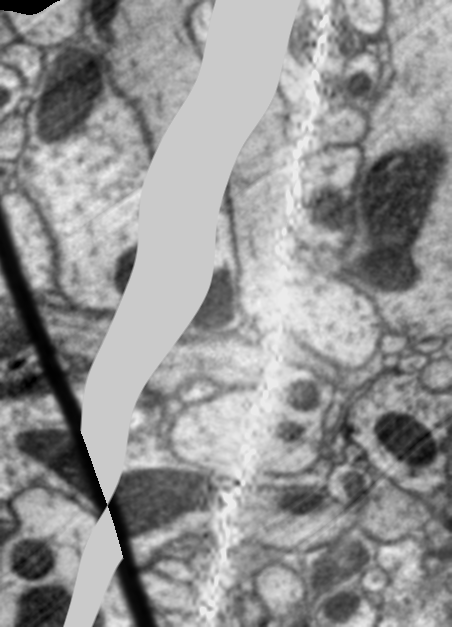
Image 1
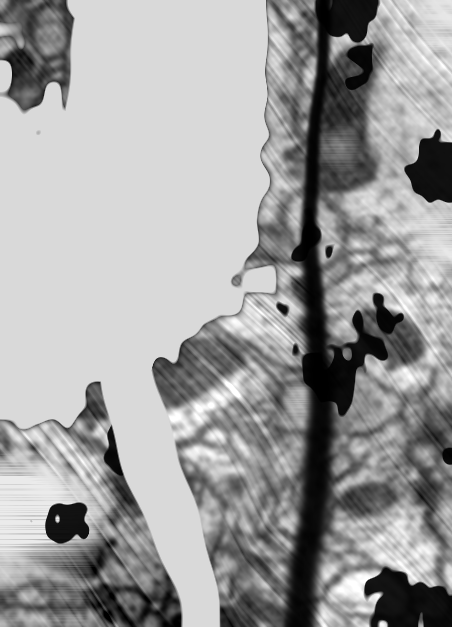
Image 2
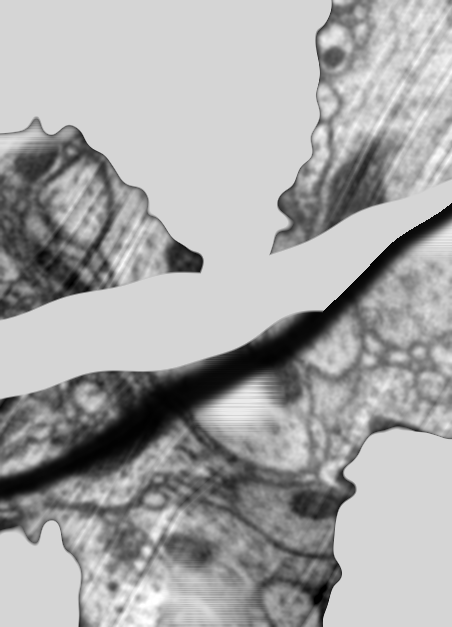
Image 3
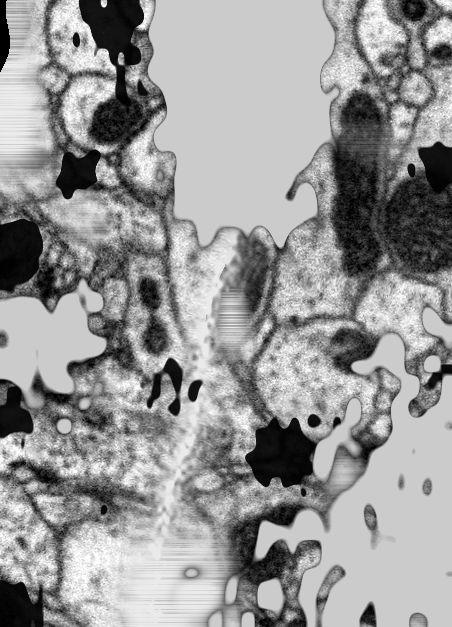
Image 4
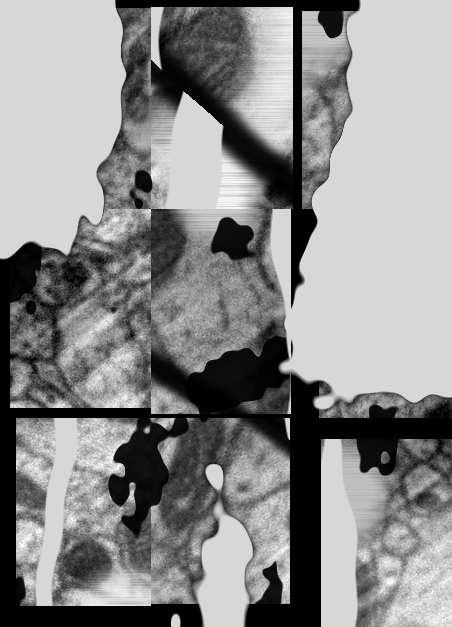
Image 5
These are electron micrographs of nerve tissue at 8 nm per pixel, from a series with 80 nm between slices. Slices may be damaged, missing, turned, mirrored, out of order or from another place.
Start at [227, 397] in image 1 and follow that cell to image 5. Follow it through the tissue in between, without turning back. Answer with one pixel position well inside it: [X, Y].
[280, 553]

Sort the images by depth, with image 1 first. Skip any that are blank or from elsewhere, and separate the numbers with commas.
1, 2, 3, 4, 5

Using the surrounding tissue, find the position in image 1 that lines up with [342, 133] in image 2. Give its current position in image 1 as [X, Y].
[393, 243]

